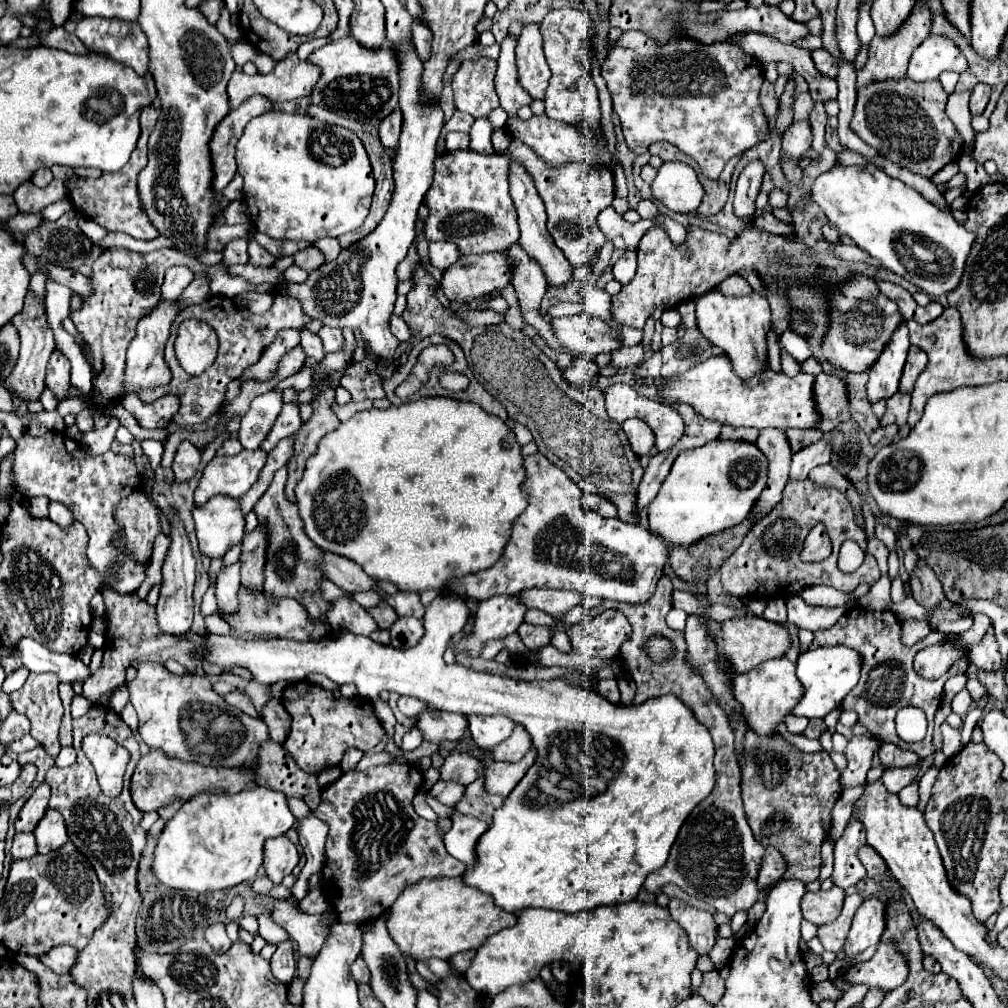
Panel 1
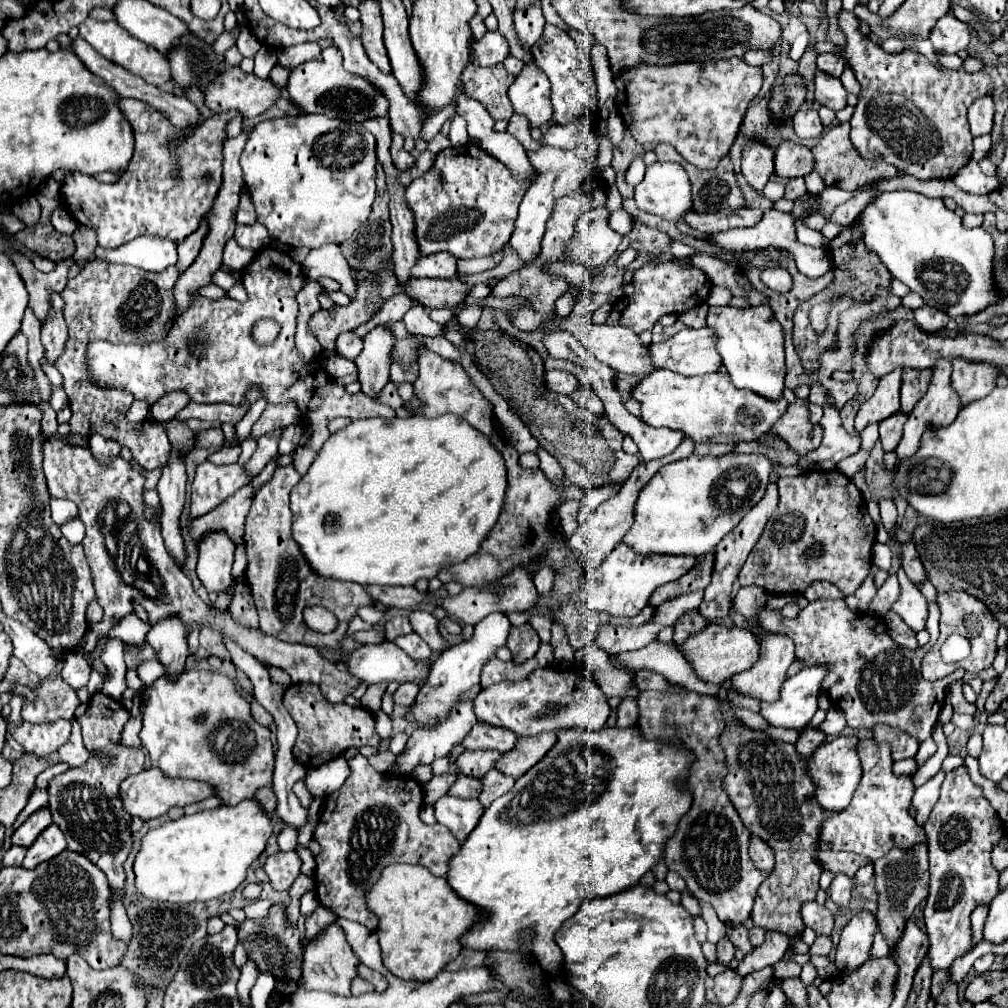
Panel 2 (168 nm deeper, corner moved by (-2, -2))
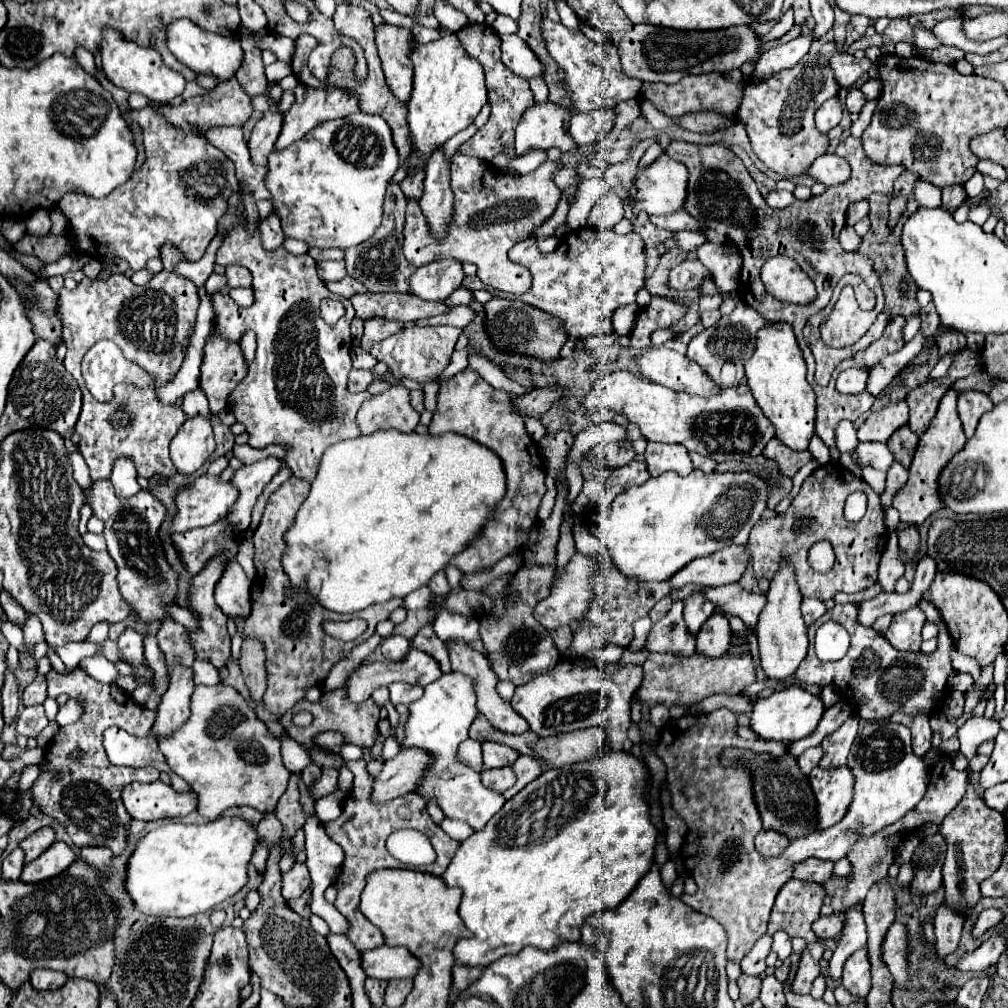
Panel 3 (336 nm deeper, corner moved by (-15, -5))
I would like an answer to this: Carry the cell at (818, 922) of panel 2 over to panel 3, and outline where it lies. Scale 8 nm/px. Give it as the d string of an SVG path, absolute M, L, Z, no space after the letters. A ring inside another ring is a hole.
M837 913L829 915L829 917L819 917L815 923L813 923L813 931L819 939L823 937L837 937L841 933L841 927L843 927L843 921Z

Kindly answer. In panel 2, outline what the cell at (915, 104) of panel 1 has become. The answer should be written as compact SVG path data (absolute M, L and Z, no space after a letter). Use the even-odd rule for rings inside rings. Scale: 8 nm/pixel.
M846 10L838 16L840 30L846 34L846 58L862 86L854 116L850 120L850 140L860 156L882 158L896 166L898 172L910 174L918 180L932 178L954 178L956 172L968 164L972 156L972 134L968 128L968 106L982 96L994 94L994 82L986 72L968 74L964 70L950 70L934 66L926 56L916 50L906 50L900 54L888 54L878 44L868 40L858 30L858 18Z

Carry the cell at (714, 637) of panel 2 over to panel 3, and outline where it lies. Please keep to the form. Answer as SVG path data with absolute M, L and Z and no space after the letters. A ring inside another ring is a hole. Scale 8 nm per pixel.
M699 651L693 655L649 653L647 661L643 663L643 683L639 687L639 697L649 705L691 705L713 693L741 693L747 685L755 683L755 675L755 661L751 653L725 653L721 657L707 657Z

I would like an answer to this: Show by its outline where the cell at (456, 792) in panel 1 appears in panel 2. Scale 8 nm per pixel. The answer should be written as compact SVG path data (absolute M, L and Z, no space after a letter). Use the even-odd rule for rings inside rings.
M458 776L456 784L450 788L452 796L458 798L478 798L482 792L482 780L480 778L472 778L472 776Z

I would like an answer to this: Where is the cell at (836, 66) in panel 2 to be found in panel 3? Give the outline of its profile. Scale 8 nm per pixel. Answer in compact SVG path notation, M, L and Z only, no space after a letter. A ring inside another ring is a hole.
M839 53L831 57L831 69L835 71L835 79L841 87L849 89L861 75L865 75L871 67L871 61L867 57L863 59L855 59L849 53Z

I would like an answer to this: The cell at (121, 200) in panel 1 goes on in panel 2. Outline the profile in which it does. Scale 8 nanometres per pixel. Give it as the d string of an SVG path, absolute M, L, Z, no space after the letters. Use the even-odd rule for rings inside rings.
M122 98L120 110L130 120L136 140L128 170L114 184L98 182L94 176L68 172L60 188L60 200L74 220L82 222L84 214L88 220L86 226L90 224L90 228L94 228L100 246L118 248L144 234L166 236L180 244L186 236L196 232L200 220L214 204L222 184L225 127L230 119L242 116L236 110L215 114L199 124L195 131L186 132L174 128L162 114L154 112L154 108L144 102ZM178 135L182 142L174 148L168 142Z

